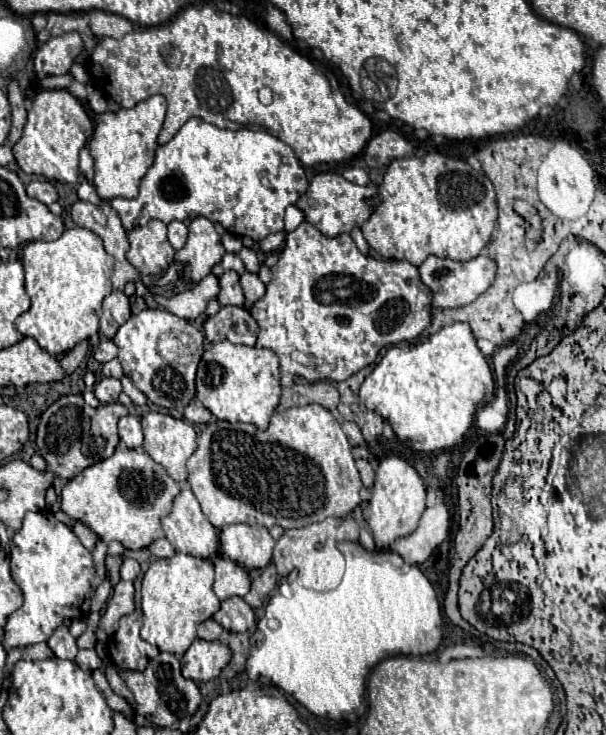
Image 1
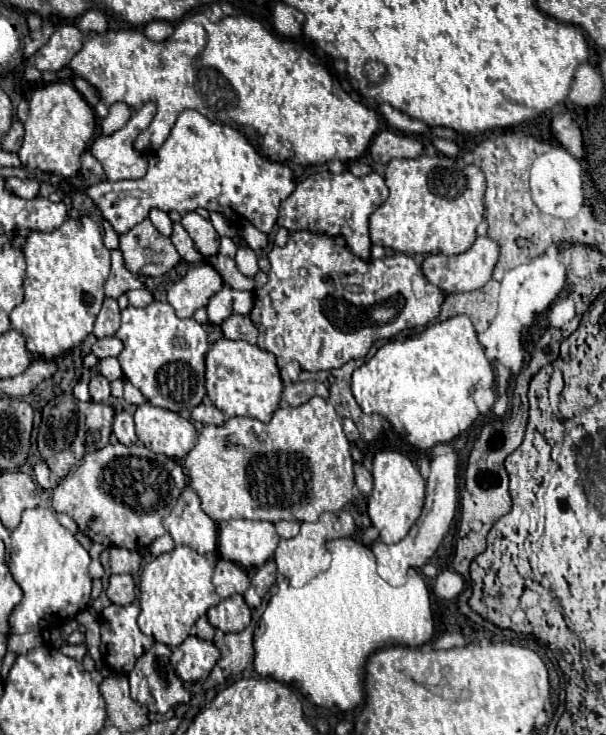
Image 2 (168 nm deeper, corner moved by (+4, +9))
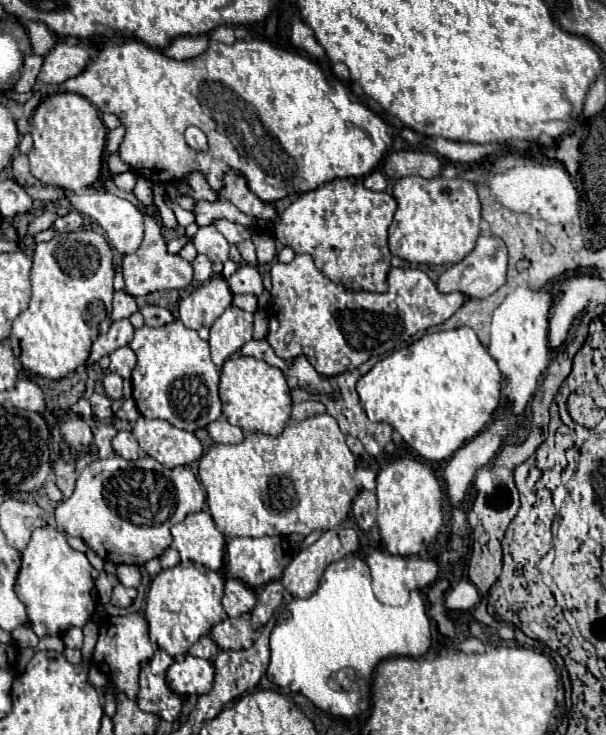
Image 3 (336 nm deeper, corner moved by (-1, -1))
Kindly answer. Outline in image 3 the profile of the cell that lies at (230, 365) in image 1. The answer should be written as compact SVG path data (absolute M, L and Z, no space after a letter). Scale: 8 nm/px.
M235 355L225 361L219 395L223 401L223 415L231 425L241 427L245 433L255 431L265 435L279 435L291 415L291 393L283 371L253 357Z

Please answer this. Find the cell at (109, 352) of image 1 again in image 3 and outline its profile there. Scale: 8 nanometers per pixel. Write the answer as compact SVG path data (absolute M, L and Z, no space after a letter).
M119 347L115 353L111 353L111 371L121 375L123 379L131 379L131 371L135 369L135 353L129 347Z

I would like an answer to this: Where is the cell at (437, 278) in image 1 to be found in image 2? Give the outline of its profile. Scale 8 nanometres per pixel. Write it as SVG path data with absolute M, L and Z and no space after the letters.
M478 237L476 243L460 255L450 257L450 255L438 253L438 255L426 257L422 263L422 271L430 283L440 287L446 295L452 295L452 293L476 291L476 289L484 287L492 277L492 269L496 265L496 261L498 261L498 243L492 241L490 237Z

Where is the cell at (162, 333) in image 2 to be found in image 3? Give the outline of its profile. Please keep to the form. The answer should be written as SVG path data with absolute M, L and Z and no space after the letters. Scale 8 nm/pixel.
M175 321L171 325L153 329L143 327L135 331L133 341L129 347L137 355L137 367L133 371L133 399L139 409L139 413L147 419L165 419L171 425L183 429L183 431L197 431L207 427L207 423L215 421L221 415L221 399L219 399L219 371L215 369L211 357L209 357L209 343L203 341L197 331L183 327L181 321Z

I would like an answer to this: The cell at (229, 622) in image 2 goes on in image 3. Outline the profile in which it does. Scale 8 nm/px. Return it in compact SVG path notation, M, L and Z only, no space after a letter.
M241 615L239 619L225 619L211 629L211 639L225 649L237 651L247 649L253 645L253 629L251 629L251 615Z

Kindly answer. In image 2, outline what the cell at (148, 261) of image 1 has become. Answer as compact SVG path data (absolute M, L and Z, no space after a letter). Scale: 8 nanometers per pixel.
M150 219L120 235L120 249L126 267L136 275L156 277L170 271L180 261L172 241L164 237Z

